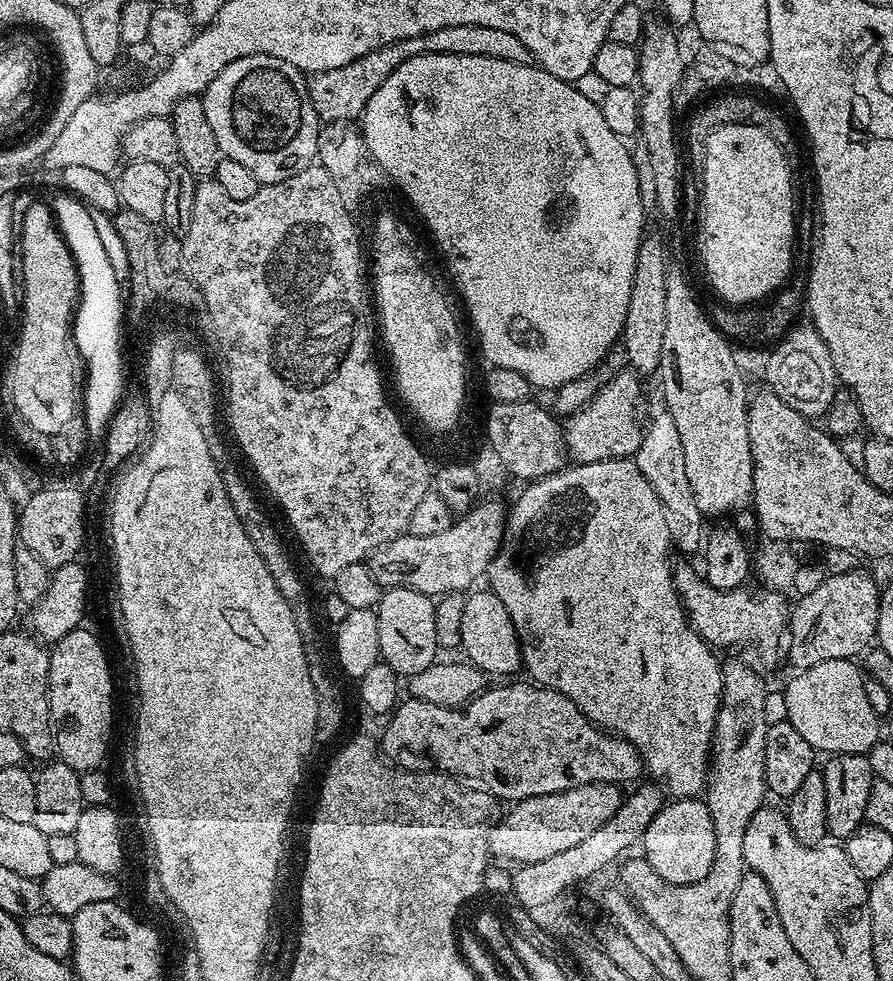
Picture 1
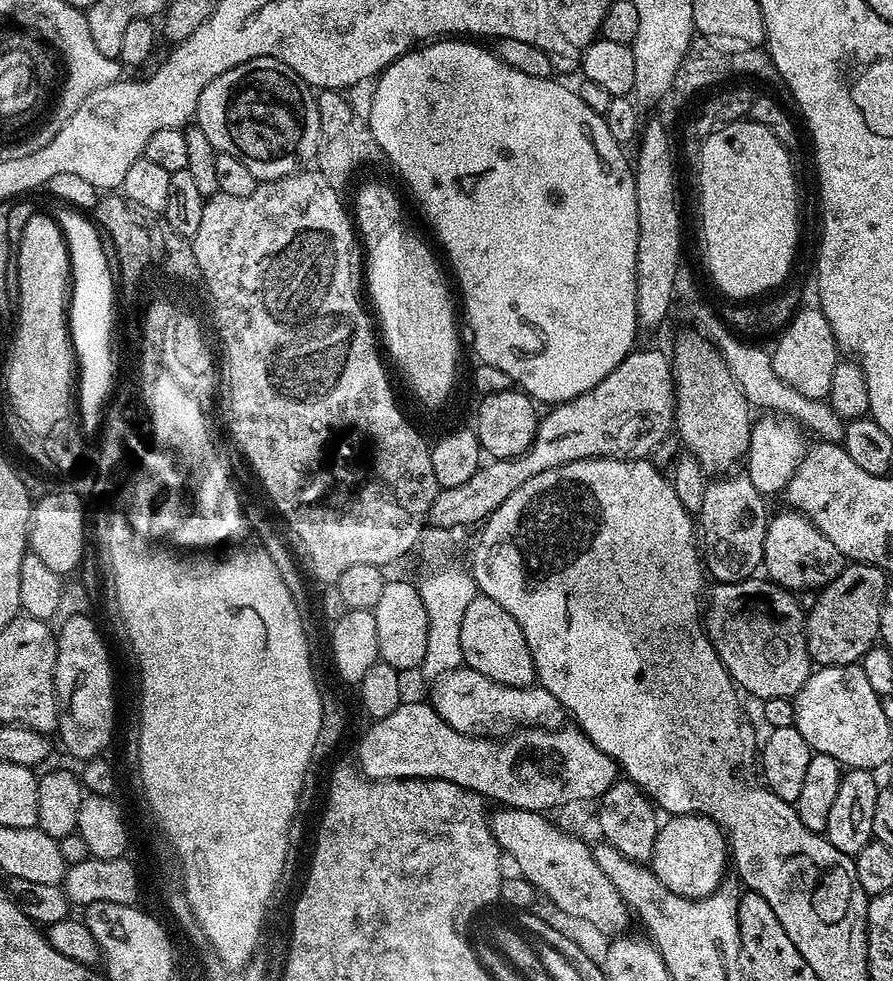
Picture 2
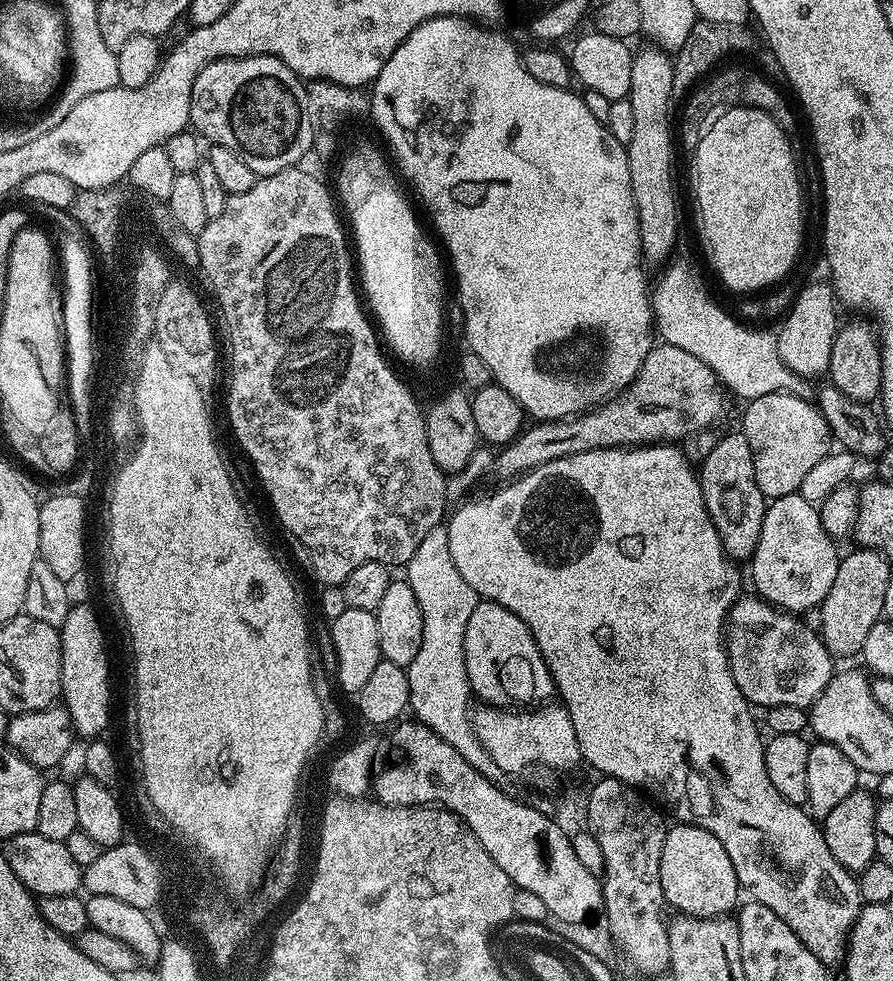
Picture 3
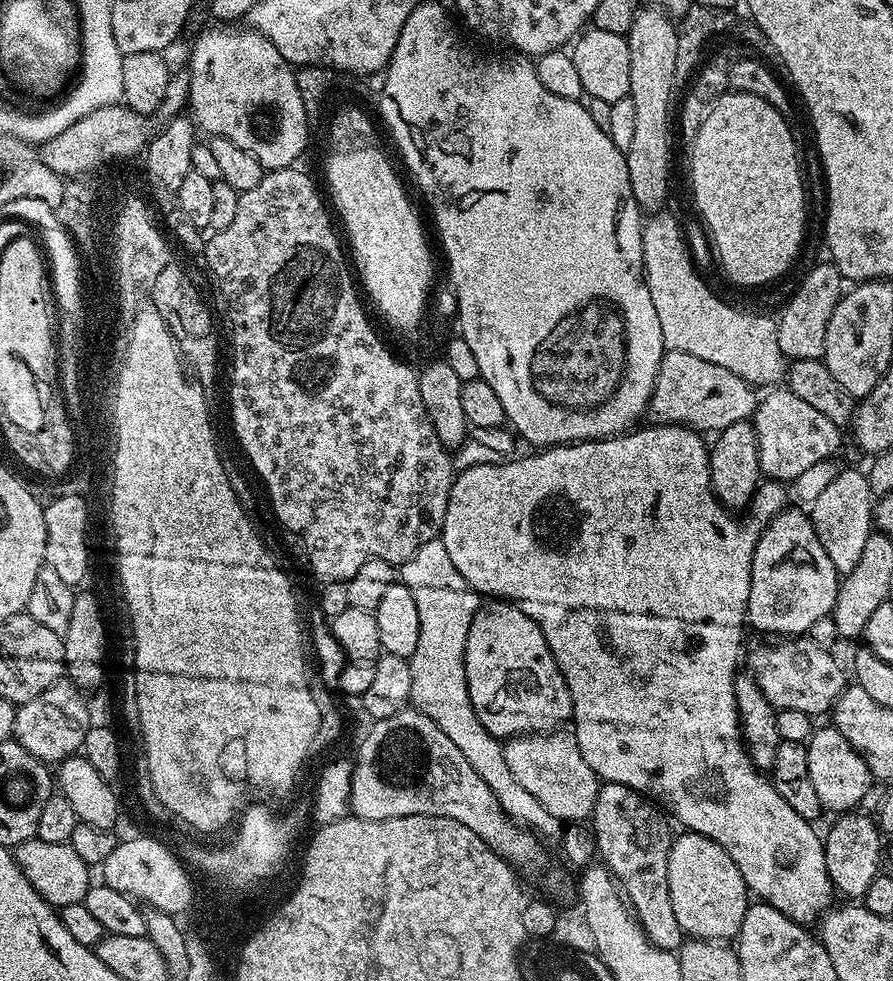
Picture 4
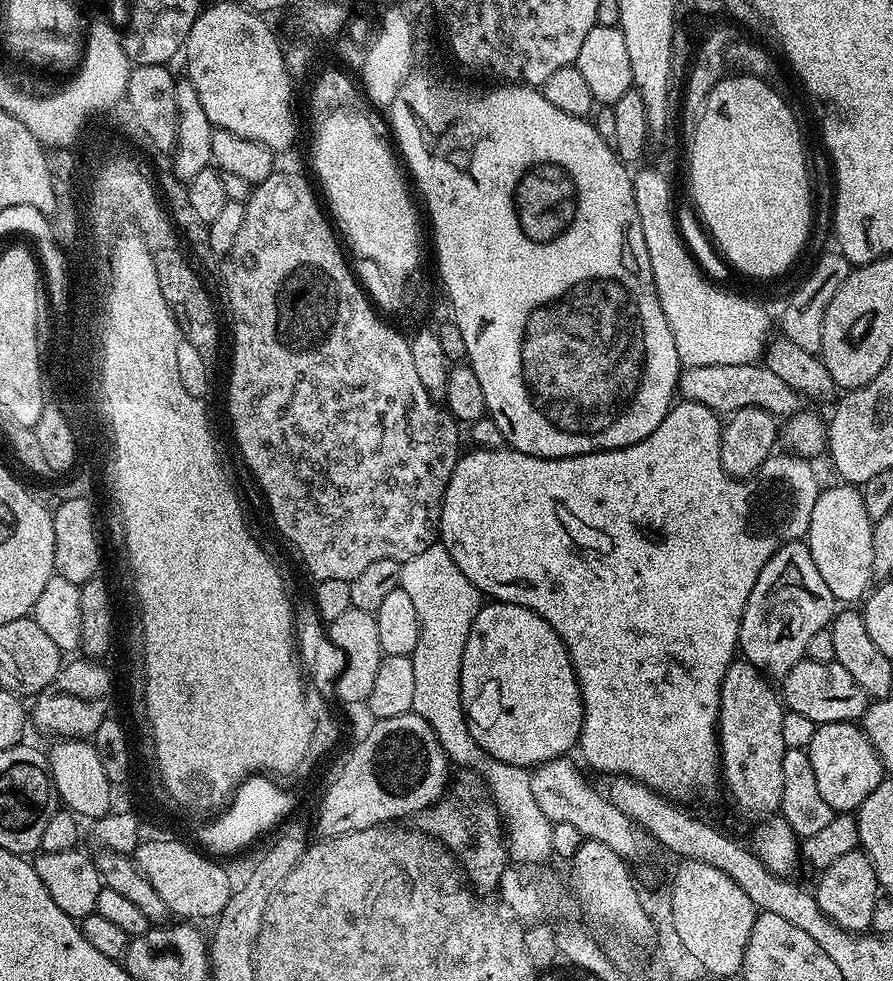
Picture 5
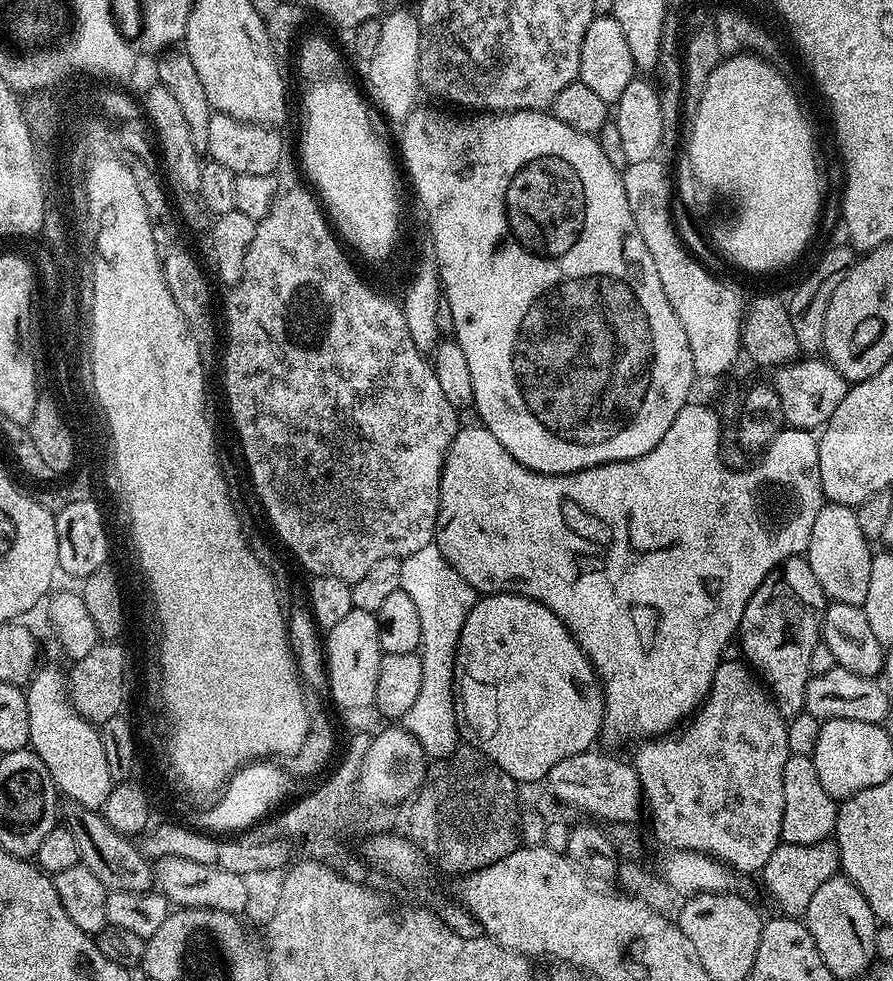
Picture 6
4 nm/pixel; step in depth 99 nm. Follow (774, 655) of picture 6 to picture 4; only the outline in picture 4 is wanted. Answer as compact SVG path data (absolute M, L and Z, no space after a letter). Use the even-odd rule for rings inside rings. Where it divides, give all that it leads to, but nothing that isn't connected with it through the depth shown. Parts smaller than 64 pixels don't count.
M789 506L772 517L764 525L760 533L760 541L756 543L752 559L752 577L750 578L750 598L748 599L747 623L752 624L760 632L769 632L772 638L800 638L808 632L820 619L827 617L836 604L836 595L840 589L841 577L834 562L823 549L818 534L812 525L807 511L799 512L795 506Z

